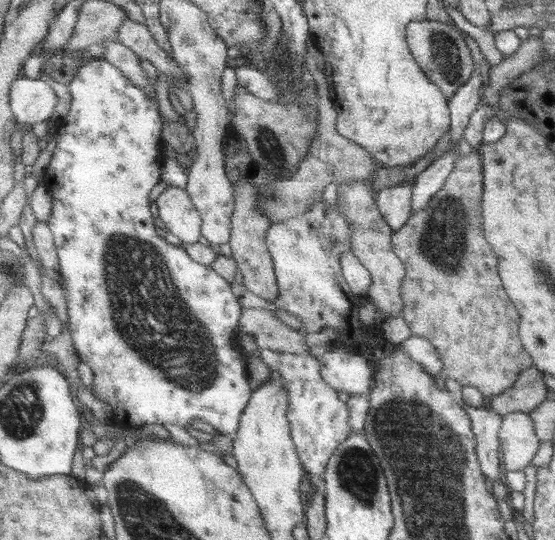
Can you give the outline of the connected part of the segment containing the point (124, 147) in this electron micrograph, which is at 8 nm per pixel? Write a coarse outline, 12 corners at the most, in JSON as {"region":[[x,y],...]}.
{"region":[[80,67],[45,183],[115,425],[238,436],[230,283],[156,230],[160,106]]}

